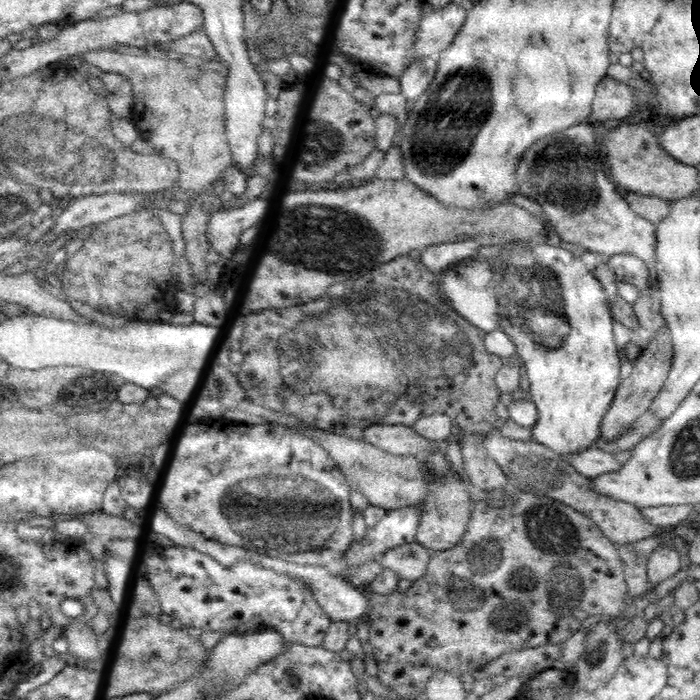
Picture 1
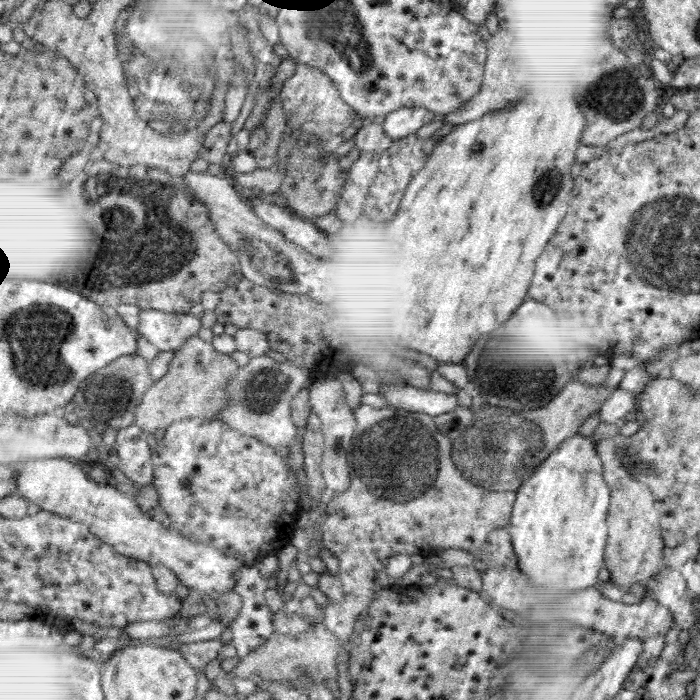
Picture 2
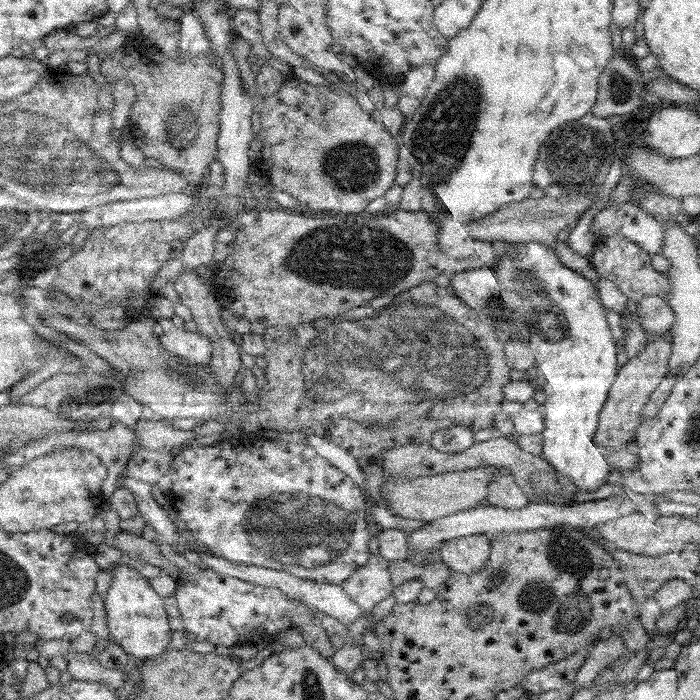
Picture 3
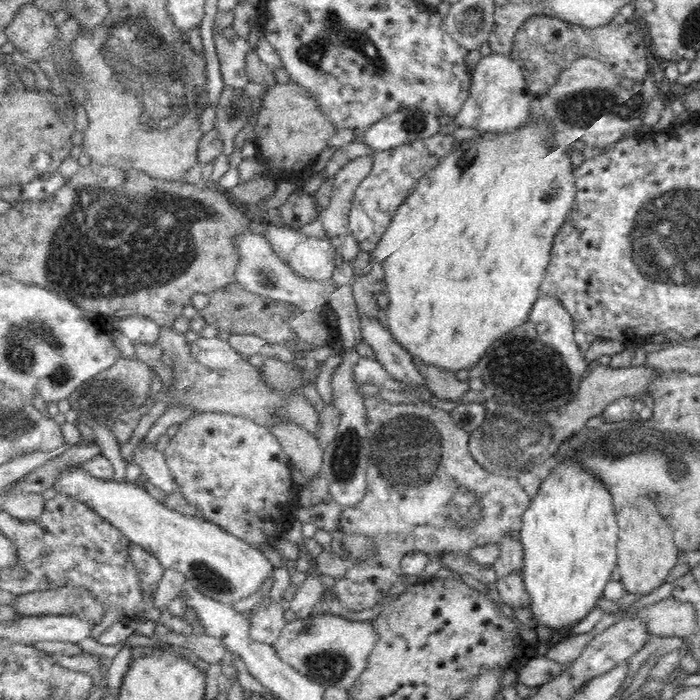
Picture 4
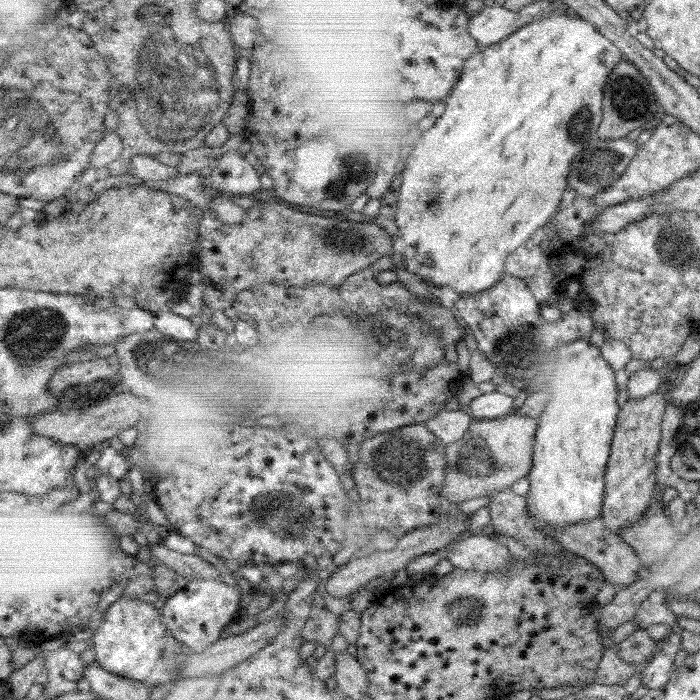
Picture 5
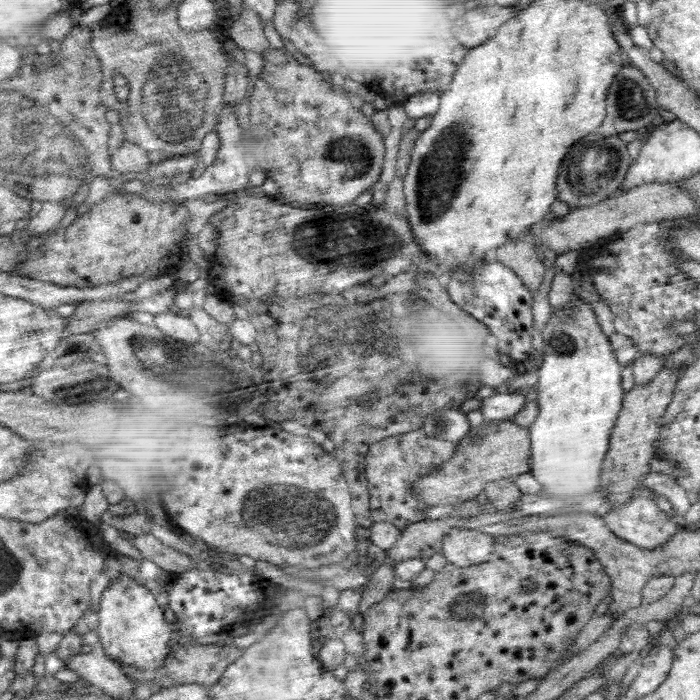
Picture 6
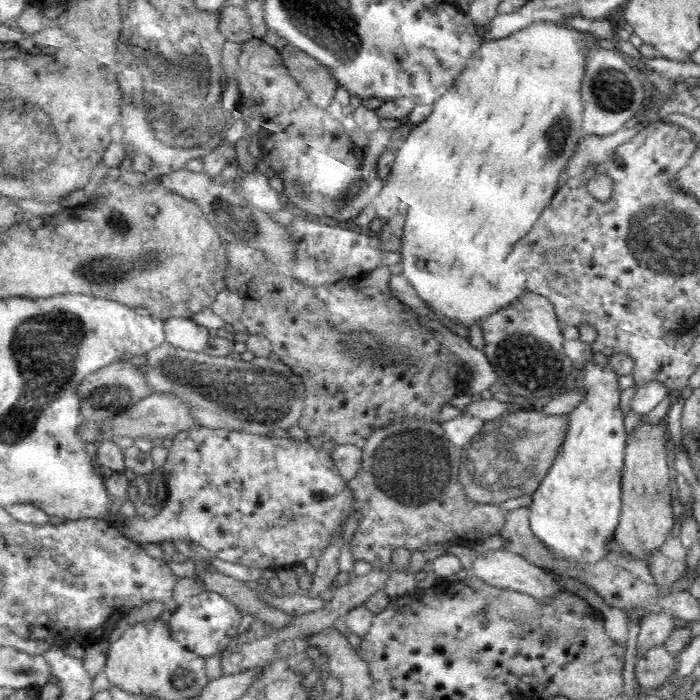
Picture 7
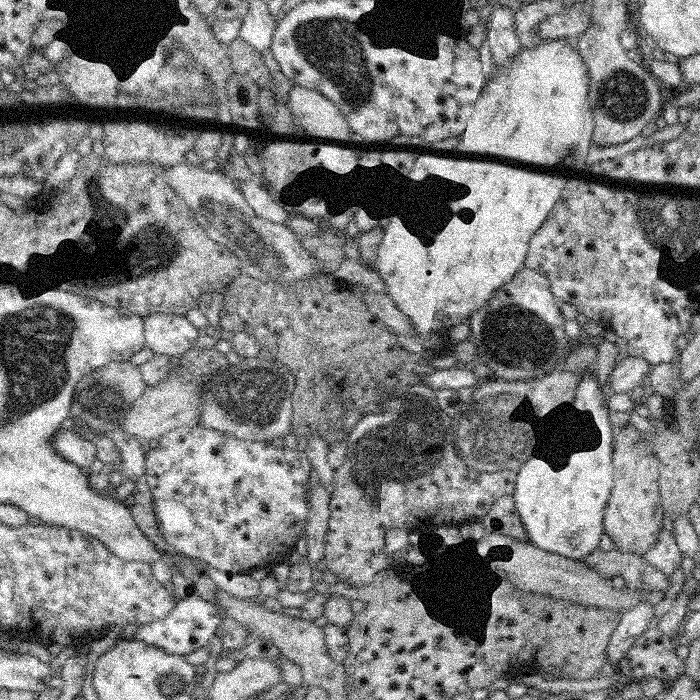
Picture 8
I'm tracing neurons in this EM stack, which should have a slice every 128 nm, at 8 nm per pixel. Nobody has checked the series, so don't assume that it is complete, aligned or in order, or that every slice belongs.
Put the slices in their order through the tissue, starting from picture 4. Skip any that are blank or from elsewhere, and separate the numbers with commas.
4, 2, 8, 7, 5, 6, 3, 1

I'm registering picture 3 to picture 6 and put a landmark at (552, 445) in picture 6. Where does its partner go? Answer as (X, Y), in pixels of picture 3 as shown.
(562, 459)

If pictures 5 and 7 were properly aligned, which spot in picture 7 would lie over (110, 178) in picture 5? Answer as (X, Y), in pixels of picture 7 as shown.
(123, 184)

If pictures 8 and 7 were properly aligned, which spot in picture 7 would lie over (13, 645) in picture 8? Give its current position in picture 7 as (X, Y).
(28, 643)

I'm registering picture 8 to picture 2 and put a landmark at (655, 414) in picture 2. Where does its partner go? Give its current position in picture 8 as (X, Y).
(658, 390)

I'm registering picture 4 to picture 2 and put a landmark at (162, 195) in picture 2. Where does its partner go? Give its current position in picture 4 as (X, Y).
(151, 202)

